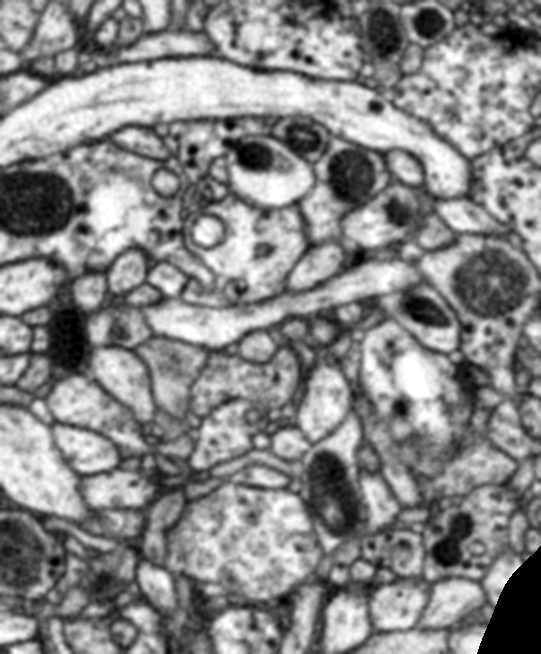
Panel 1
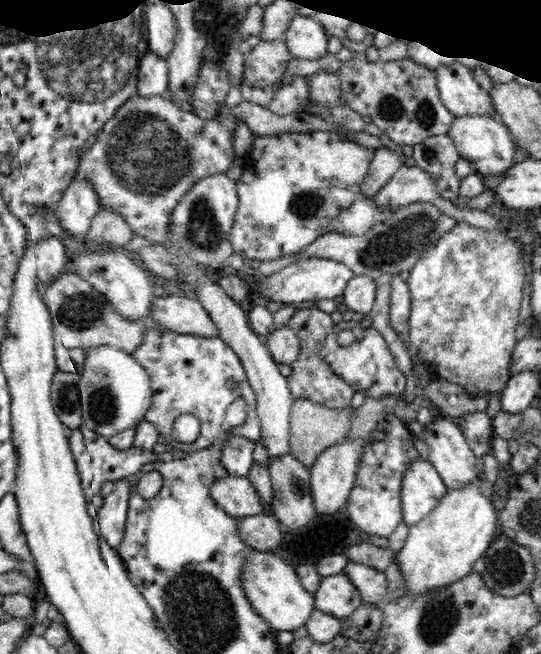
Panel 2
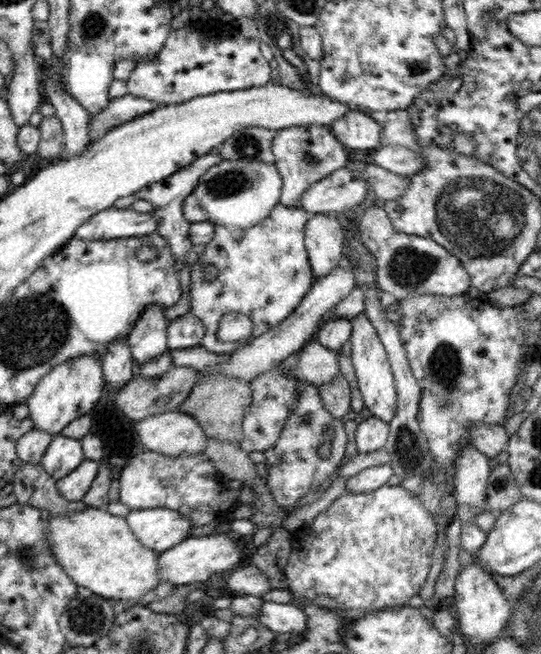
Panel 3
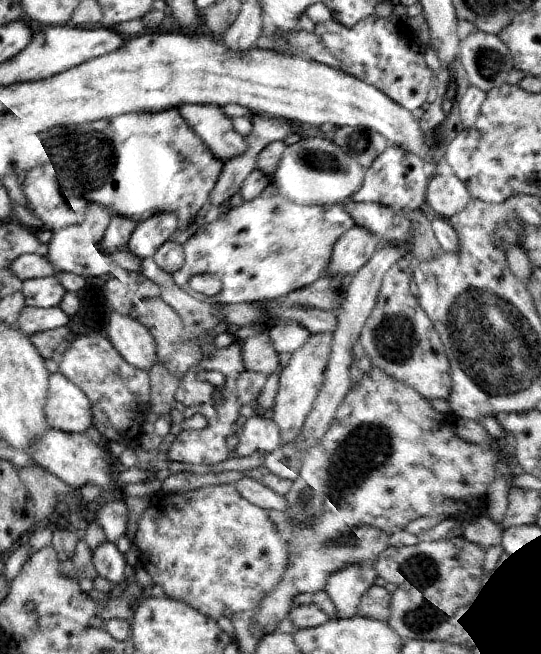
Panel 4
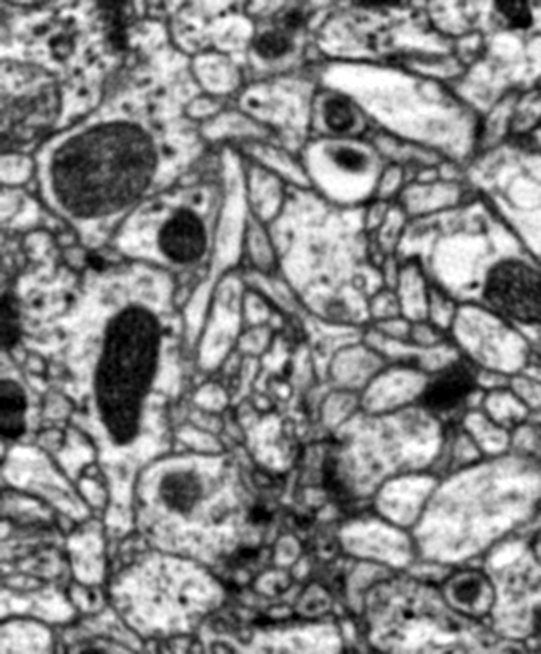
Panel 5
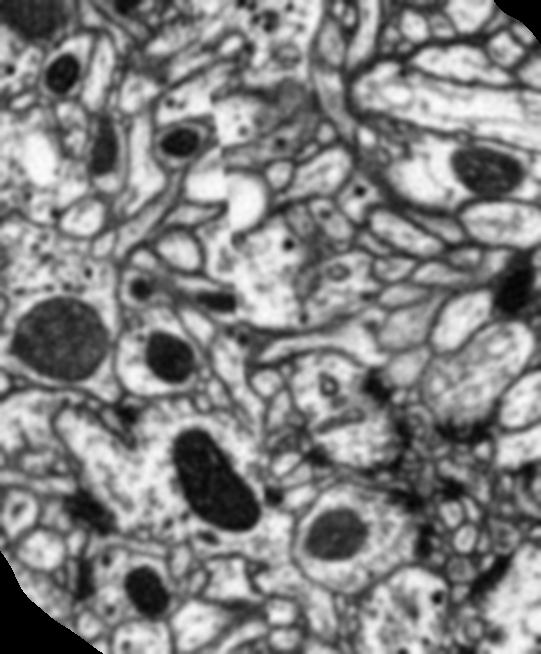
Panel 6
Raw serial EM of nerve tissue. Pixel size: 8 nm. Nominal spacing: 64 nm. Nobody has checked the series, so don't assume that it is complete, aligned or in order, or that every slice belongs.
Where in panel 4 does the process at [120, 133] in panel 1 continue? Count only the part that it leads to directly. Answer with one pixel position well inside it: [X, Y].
[212, 127]

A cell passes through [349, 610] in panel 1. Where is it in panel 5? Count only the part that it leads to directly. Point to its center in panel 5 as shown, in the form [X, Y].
[87, 556]

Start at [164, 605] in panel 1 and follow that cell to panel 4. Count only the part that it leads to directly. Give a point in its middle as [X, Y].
[107, 560]

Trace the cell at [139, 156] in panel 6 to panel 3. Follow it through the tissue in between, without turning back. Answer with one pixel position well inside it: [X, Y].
[302, 155]

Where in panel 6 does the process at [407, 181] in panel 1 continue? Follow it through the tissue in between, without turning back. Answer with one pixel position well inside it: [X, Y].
[86, 217]

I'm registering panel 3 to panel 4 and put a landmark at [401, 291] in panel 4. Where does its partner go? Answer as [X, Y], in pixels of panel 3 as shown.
[385, 234]

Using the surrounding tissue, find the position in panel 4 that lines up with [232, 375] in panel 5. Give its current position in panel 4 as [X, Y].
[261, 402]

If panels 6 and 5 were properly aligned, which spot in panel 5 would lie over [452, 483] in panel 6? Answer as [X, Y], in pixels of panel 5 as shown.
[306, 528]

